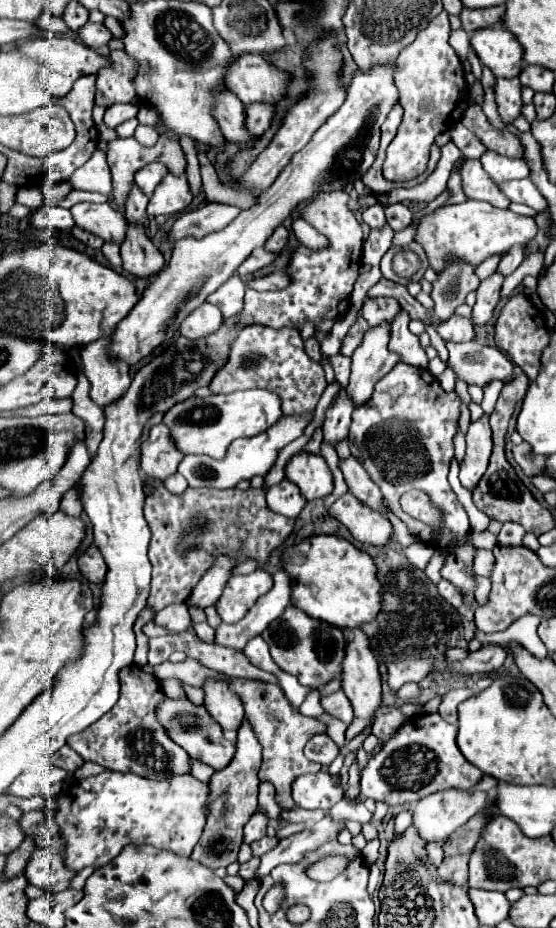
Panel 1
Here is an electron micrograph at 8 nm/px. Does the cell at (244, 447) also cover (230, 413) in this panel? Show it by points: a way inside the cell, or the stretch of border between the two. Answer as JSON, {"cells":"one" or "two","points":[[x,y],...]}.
{"cells":"two","points":[[184,455],[202,454],[217,460],[225,459],[229,446],[235,440],[261,434],[261,432],[267,431],[282,417]]}

